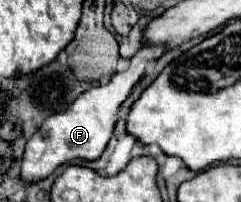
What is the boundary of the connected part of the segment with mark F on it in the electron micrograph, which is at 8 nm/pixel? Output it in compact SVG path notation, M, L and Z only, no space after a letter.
M145 45L141 47L131 59L129 67L121 73L115 73L113 79L107 85L95 85L81 93L65 111L53 113L45 119L45 123L39 127L39 131L27 141L23 161L21 161L21 181L27 185L39 183L45 177L49 177L59 165L71 163L75 159L83 161L95 161L101 157L105 145L111 139L113 127L117 123L117 113L123 105L123 101L129 97L133 85L143 77L145 67L149 61L159 59L167 51L167 45Z

